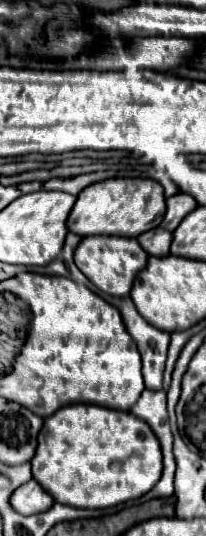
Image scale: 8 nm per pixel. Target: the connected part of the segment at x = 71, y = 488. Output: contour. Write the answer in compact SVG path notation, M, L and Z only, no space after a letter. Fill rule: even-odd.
M70 404L44 420L38 448L30 460L32 478L60 504L74 508L108 508L144 496L162 474L160 442L150 426L130 412L112 410L96 404Z

